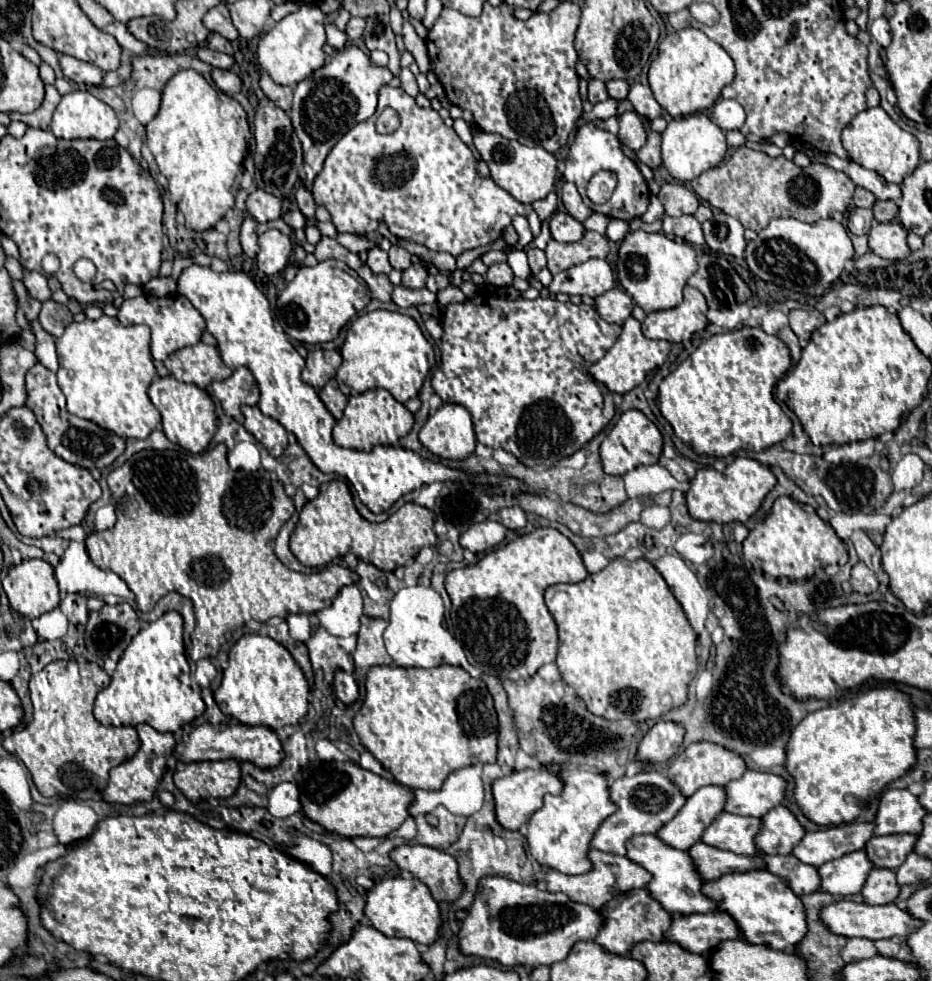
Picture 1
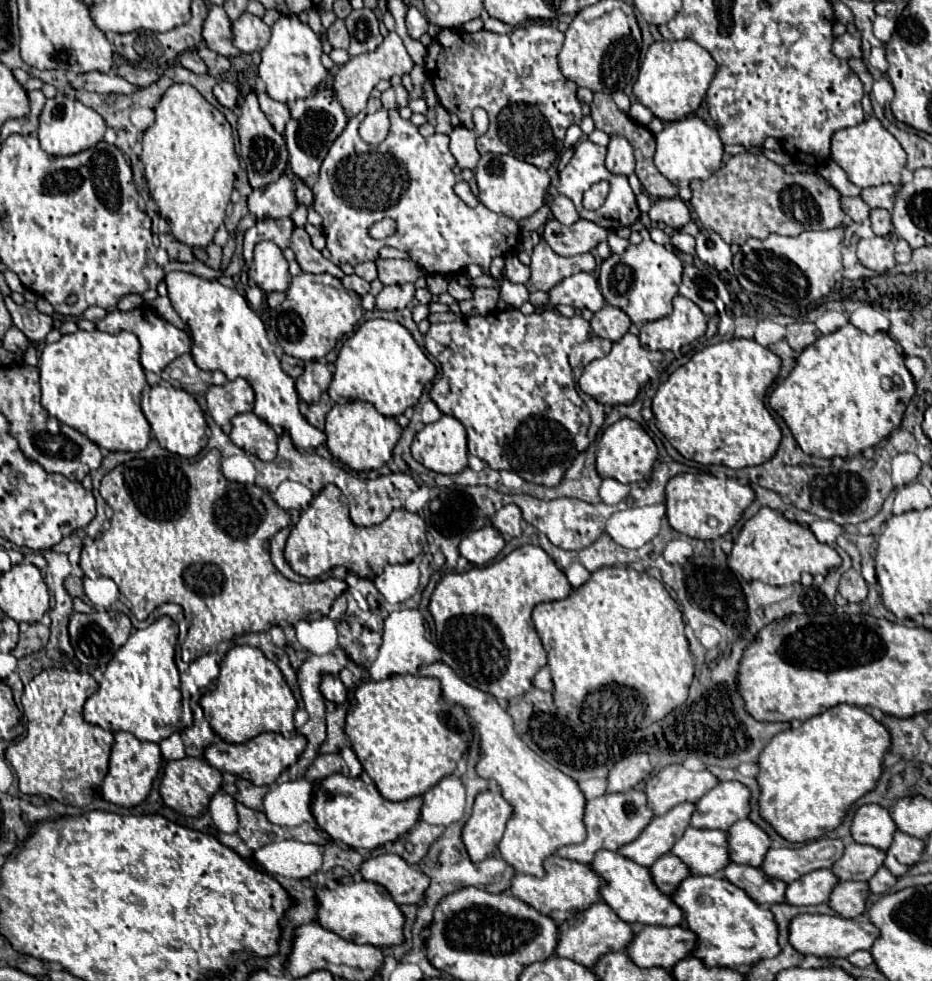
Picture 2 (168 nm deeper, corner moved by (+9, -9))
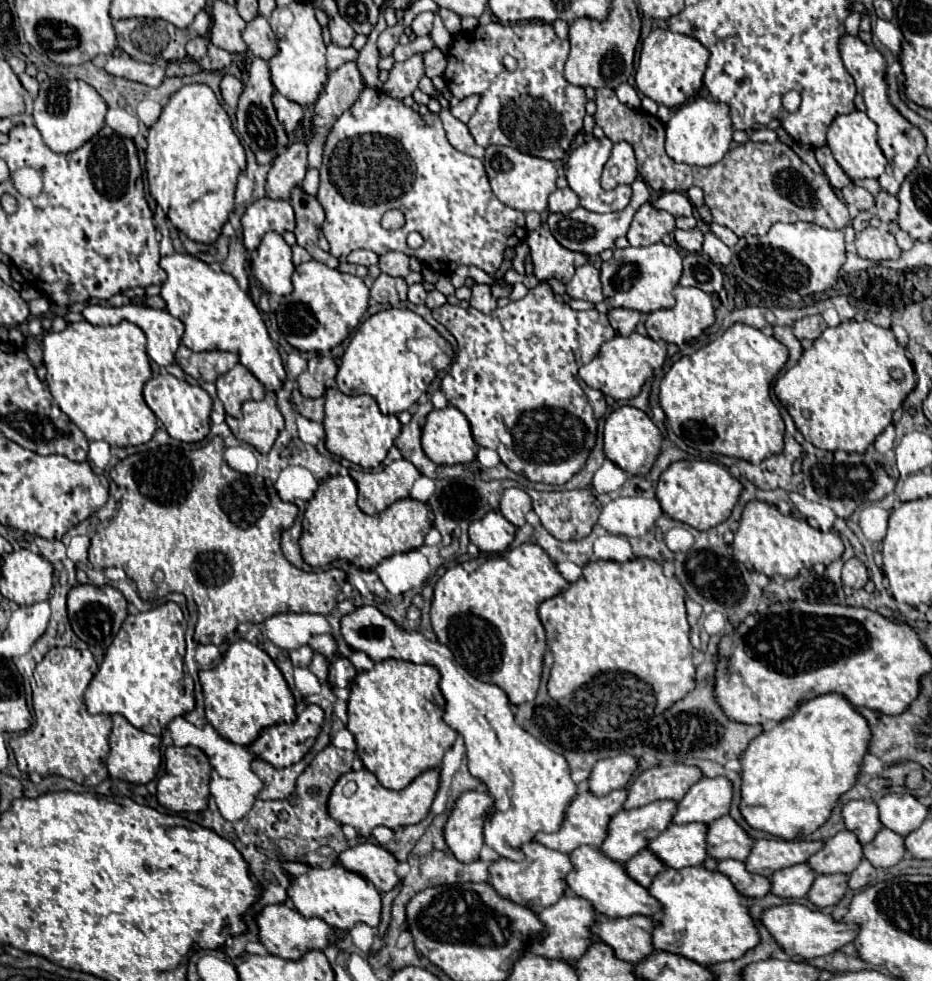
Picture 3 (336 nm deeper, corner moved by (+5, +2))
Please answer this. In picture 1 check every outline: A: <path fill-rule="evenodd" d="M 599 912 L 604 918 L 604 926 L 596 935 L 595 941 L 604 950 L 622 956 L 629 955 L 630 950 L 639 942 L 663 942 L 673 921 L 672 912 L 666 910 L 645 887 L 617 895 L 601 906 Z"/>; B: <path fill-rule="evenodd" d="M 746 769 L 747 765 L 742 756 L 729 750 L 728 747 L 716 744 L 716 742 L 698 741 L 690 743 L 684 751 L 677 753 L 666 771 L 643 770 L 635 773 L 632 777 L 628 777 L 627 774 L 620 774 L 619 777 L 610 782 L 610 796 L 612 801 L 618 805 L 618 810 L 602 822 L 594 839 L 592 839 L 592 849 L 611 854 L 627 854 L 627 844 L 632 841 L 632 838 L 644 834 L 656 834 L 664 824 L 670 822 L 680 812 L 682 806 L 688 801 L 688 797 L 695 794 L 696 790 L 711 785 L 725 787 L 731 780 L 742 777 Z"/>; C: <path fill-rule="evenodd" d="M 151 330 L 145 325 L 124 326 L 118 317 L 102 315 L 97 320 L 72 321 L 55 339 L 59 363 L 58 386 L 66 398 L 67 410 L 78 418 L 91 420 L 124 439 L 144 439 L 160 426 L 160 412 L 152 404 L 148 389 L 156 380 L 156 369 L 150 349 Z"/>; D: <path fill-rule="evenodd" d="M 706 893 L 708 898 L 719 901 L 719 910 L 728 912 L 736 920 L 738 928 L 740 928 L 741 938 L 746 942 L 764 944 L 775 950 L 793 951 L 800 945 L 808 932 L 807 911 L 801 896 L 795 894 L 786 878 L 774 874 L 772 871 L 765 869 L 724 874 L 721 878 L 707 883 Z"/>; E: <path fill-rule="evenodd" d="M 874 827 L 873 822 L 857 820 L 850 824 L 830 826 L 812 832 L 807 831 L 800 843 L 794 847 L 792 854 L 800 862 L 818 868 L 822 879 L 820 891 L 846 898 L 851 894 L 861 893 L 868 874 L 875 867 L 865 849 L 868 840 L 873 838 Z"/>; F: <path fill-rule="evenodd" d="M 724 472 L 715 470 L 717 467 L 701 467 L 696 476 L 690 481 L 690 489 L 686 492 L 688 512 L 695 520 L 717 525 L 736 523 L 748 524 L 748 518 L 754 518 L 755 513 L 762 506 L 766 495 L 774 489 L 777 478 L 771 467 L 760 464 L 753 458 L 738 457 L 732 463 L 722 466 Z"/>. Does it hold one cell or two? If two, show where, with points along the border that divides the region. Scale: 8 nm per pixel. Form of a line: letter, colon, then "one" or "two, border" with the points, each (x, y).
A: one
B: two, border (665, 771), (676, 784), (687, 797)
C: one
D: one
E: two, border (864, 849), (856, 849), (844, 853), (840, 857), (824, 862), (818, 868)
F: one

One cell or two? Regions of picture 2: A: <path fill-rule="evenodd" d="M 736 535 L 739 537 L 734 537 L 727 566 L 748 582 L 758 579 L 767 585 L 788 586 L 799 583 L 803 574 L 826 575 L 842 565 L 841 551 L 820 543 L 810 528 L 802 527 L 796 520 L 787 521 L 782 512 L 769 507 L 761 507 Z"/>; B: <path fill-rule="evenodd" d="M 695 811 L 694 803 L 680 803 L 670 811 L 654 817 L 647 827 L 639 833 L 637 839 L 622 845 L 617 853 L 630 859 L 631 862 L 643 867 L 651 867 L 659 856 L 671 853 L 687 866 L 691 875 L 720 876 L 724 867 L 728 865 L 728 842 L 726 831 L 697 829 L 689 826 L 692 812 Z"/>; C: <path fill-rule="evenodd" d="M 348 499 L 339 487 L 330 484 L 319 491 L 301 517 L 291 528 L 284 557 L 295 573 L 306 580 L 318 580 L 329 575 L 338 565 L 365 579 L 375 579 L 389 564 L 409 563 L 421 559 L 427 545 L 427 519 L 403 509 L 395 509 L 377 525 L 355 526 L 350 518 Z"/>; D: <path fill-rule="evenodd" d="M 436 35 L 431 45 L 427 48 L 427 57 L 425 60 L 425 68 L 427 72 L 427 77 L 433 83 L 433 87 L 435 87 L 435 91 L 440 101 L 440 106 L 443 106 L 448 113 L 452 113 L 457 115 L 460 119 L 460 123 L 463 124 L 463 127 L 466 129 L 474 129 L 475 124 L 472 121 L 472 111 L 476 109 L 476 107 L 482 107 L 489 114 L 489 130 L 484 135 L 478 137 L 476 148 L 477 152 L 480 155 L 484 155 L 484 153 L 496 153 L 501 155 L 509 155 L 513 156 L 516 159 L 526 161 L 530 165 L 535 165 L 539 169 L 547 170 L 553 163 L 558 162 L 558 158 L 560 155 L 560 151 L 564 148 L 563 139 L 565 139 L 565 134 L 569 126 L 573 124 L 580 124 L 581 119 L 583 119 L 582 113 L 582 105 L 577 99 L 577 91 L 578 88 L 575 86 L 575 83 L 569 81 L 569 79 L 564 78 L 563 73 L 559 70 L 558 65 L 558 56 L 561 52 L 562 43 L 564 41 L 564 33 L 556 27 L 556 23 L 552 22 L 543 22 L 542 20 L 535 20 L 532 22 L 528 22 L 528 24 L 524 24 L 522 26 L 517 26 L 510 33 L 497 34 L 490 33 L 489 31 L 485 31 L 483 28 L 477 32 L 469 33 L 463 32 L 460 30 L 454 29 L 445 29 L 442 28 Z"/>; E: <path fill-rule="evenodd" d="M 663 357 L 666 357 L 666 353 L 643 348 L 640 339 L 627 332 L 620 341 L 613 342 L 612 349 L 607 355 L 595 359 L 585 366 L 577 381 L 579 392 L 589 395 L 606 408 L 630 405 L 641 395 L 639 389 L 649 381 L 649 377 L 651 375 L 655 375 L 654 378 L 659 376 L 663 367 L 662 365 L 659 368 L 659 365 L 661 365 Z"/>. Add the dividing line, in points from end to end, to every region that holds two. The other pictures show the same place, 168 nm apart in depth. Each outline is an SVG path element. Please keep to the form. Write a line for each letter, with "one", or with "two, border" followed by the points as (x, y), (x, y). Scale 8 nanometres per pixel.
A: one
B: two, border (688, 825), (670, 847), (669, 852)
C: one
D: one
E: one

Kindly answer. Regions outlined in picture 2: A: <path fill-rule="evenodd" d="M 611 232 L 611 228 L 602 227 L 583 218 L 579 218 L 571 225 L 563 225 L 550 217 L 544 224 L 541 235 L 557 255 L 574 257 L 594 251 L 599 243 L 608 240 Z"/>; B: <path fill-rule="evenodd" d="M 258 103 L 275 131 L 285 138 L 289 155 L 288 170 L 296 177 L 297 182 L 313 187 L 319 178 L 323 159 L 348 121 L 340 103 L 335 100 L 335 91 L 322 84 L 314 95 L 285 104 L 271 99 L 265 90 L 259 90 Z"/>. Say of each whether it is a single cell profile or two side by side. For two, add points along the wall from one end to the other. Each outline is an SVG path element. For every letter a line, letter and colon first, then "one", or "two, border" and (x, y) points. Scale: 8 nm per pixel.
A: one
B: two, border (288, 104), (290, 116), (283, 132), (284, 135)

